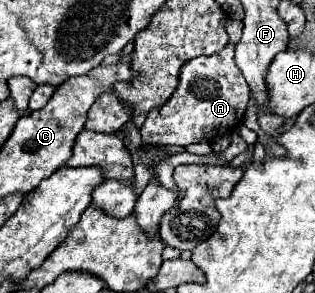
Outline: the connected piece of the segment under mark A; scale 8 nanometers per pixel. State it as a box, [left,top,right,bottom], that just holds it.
[140,17,250,147]

